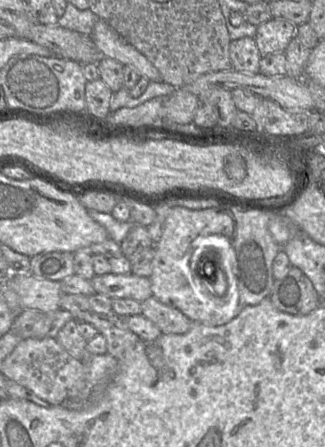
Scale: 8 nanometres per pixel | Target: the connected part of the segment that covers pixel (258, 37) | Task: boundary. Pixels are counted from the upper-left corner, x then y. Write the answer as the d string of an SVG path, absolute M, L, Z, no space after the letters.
M271 18L258 25L254 40L261 58L285 52L289 42L295 37L296 28L297 25L283 18Z

